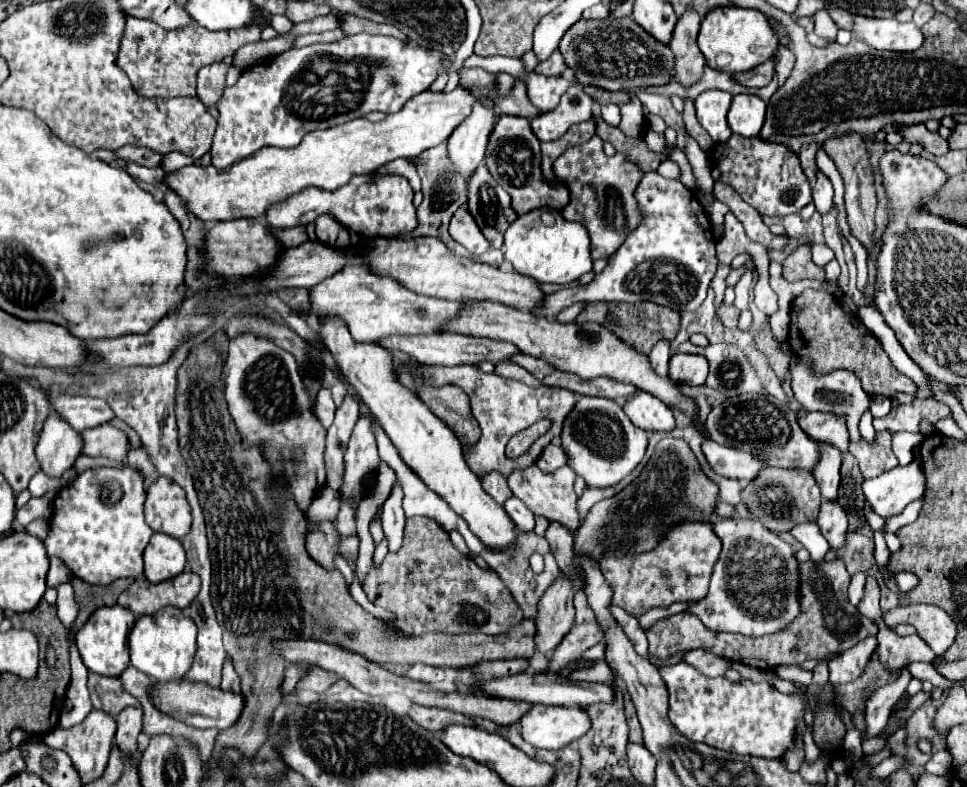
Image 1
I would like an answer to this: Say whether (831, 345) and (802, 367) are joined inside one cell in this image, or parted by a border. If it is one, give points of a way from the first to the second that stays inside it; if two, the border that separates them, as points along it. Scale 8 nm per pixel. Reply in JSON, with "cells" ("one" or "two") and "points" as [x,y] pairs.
{"cells":"two","points":[[792,353],[796,353],[800,357],[812,358],[817,366],[816,371],[820,373],[847,369],[854,372],[857,376]]}

